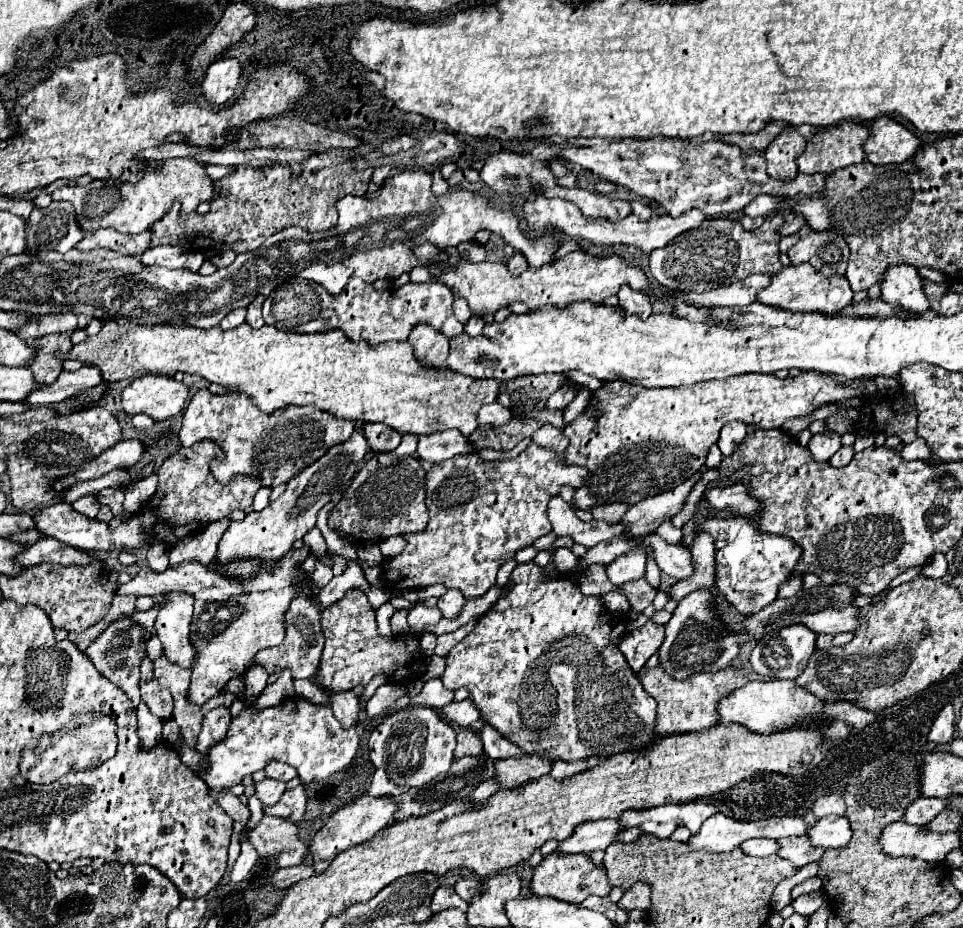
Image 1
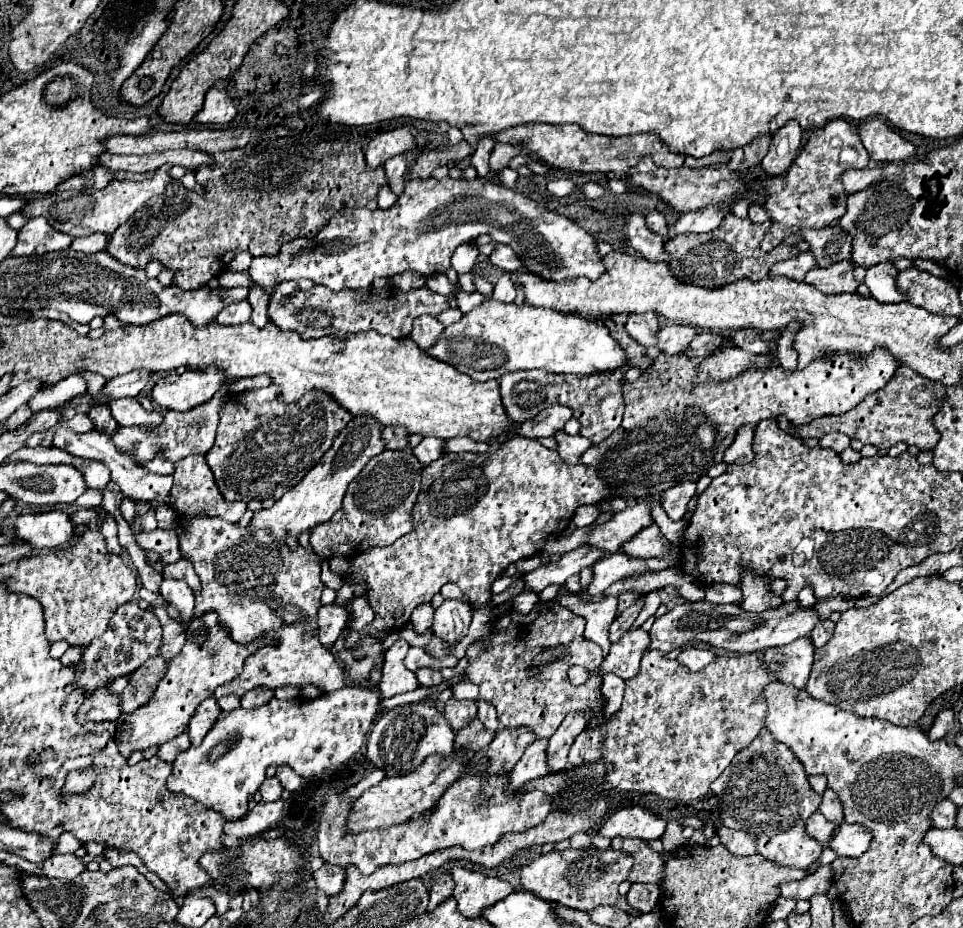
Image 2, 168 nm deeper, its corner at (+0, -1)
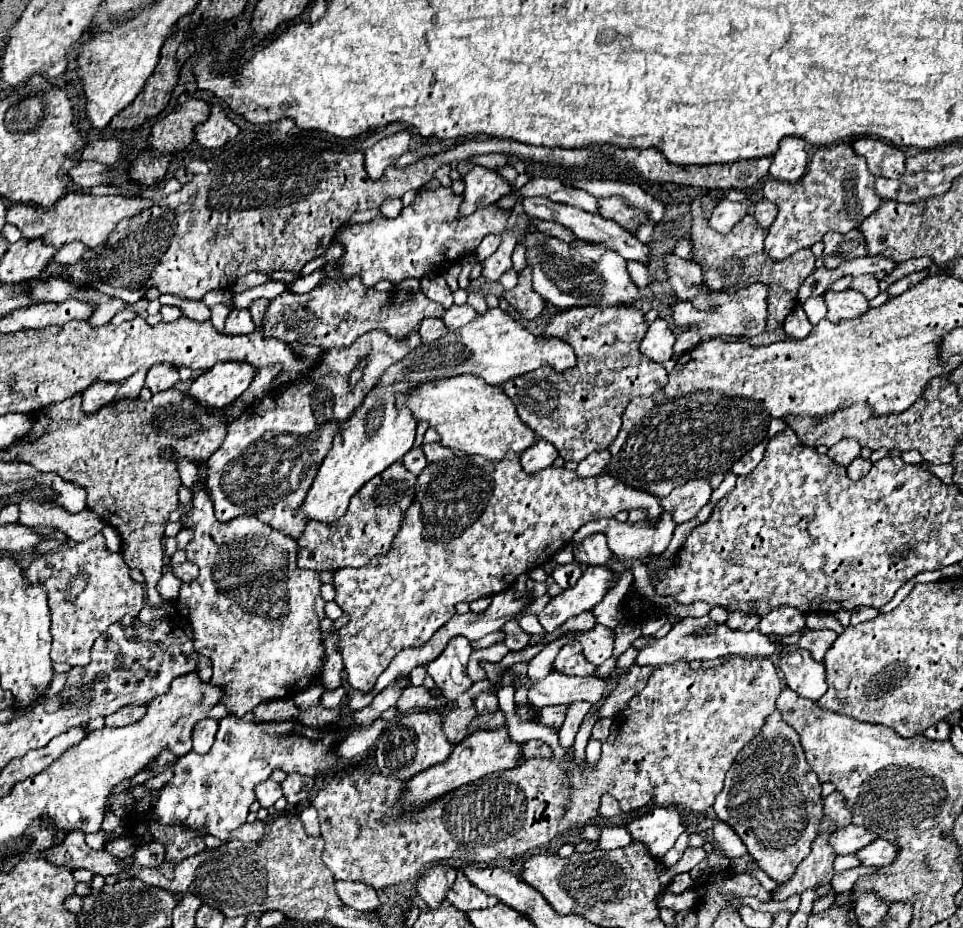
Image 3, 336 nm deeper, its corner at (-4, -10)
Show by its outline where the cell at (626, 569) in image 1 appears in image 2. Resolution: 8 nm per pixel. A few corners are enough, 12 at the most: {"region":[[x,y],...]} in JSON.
{"region":[[604,555],[594,563],[588,593],[602,593],[616,581],[670,567],[666,559]]}

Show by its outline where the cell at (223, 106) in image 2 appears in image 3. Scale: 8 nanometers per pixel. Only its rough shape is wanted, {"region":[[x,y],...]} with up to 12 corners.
{"region":[[220,106],[194,128],[196,142],[210,150],[234,140],[238,126]]}

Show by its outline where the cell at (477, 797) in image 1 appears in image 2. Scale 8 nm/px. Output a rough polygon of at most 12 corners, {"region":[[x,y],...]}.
{"region":[[546,739],[534,741],[510,771],[508,789],[548,775]]}

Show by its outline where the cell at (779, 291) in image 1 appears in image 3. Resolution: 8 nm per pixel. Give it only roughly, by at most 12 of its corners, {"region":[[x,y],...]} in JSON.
{"region":[[854,290],[826,292],[828,320],[854,320],[870,310]]}

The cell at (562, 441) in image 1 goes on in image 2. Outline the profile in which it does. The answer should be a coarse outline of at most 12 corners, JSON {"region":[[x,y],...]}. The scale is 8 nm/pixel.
{"region":[[564,431],[554,435],[562,461],[578,463],[592,445],[582,435],[570,437]]}

